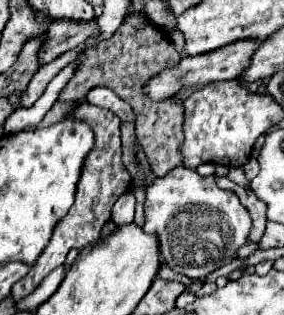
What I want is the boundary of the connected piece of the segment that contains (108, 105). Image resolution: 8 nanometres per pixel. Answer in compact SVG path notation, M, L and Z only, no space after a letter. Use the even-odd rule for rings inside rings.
M94 87L90 89L90 93L86 95L86 101L90 105L98 105L98 107L104 107L104 109L110 109L112 113L116 113L124 123L134 123L136 121L136 115L132 111L132 107L120 99L112 89L106 89L106 87Z

